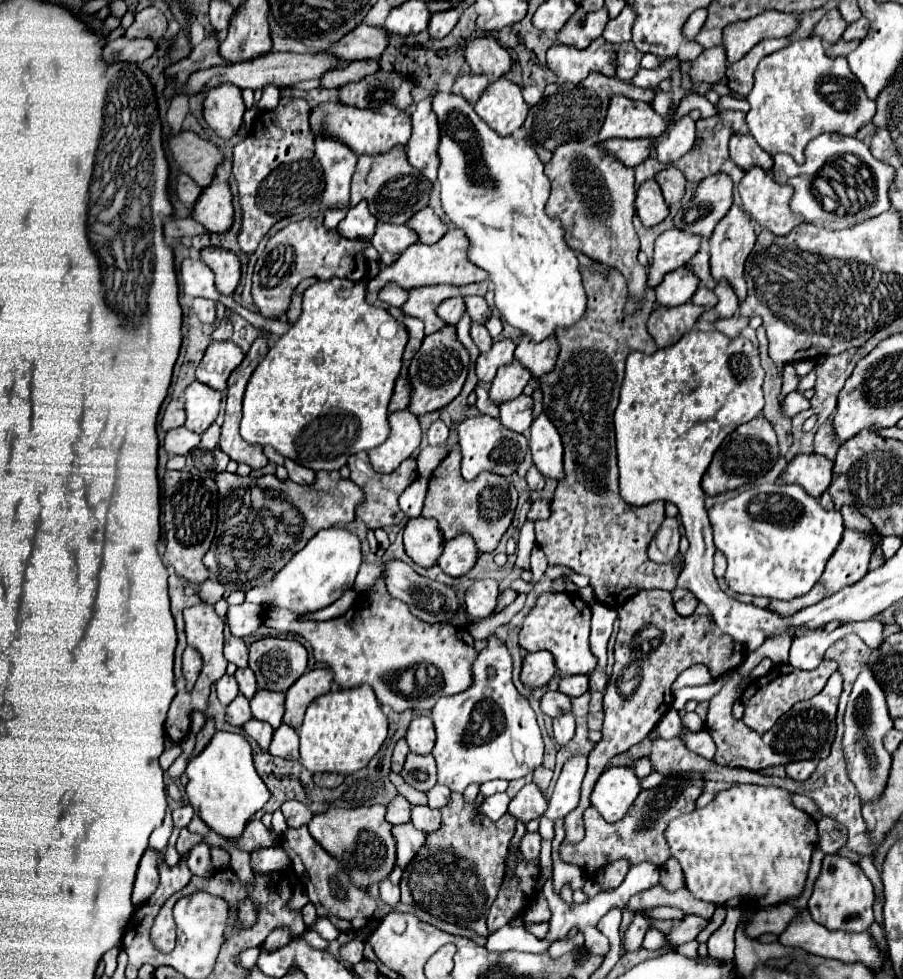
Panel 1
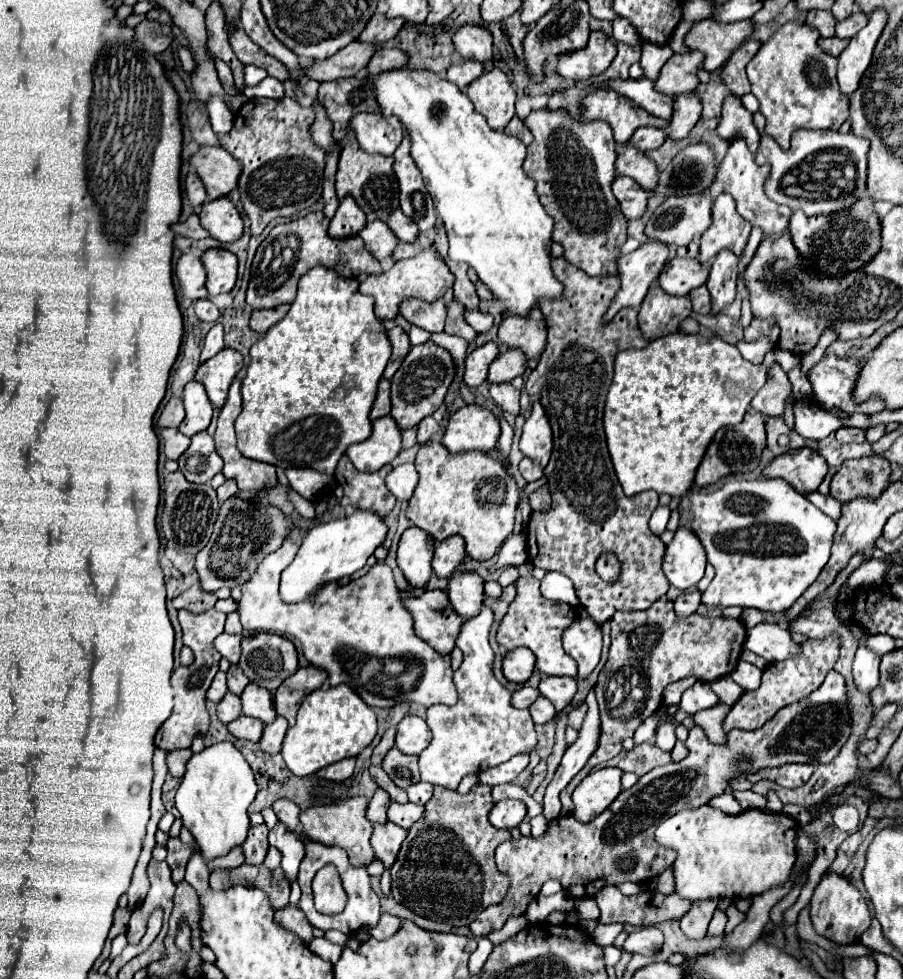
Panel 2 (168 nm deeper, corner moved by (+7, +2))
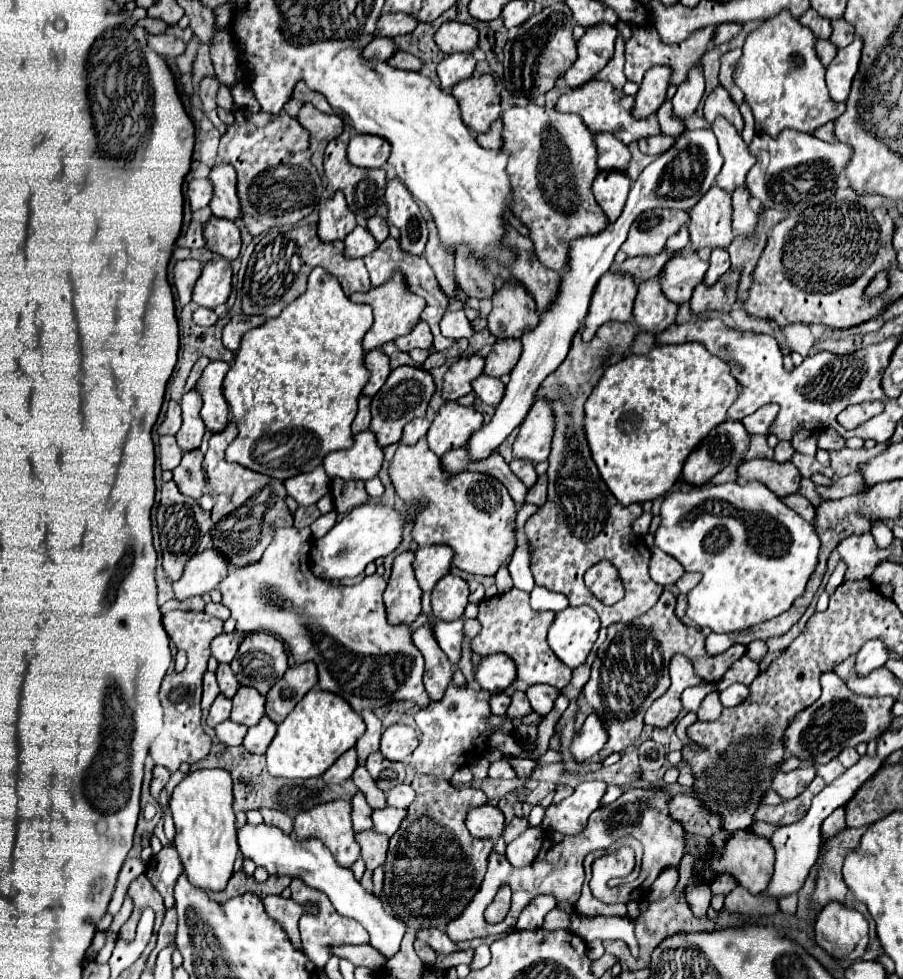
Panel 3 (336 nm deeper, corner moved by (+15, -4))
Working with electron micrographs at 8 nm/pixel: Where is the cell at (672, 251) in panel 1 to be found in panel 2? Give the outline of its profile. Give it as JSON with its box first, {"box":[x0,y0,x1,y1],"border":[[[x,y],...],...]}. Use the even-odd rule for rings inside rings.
{"box":[606,239,670,321],"border":[[[650,239],[634,253],[622,255],[618,259],[622,287],[606,313],[606,321],[610,321],[622,307],[636,307],[644,301],[650,285],[664,269],[668,255],[670,247],[666,243]]]}

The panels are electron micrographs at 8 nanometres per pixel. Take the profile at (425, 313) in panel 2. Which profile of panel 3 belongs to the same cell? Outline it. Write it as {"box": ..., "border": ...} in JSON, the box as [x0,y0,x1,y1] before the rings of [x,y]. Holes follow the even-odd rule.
{"box":[394,321,432,351],"border":[[[422,321],[412,329],[412,333],[404,335],[404,337],[398,337],[394,341],[394,345],[400,349],[400,351],[412,351],[412,349],[426,349],[430,351],[432,349],[432,333],[428,329],[428,325],[424,325]]]}

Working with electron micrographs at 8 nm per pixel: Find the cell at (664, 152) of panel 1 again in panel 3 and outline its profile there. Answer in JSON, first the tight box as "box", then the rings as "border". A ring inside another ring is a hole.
{"box":[672,65,704,119],"border":[[[696,65],[688,71],[688,77],[678,85],[676,95],[672,97],[674,113],[680,119],[686,119],[696,111],[702,95],[704,95],[704,75],[702,75],[702,67]]]}

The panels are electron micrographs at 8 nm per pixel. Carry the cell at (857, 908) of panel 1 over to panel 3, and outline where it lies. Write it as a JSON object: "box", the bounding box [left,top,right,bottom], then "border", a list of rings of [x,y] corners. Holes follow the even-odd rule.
{"box":[814,903,868,961],"border":[[[830,903],[814,925],[816,943],[834,959],[858,961],[868,947],[868,921],[854,909]]]}

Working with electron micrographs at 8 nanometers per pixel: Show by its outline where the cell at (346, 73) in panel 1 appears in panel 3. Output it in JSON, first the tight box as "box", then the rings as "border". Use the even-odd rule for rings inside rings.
{"box":[388,51,422,71],"border":[[[398,51],[390,61],[388,61],[392,67],[398,67],[398,69],[410,69],[410,71],[420,71],[422,69],[422,61],[410,53],[404,53],[404,51]]]}

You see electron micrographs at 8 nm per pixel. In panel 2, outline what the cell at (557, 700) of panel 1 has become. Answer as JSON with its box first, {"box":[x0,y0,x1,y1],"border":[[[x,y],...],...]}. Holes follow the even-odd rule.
{"box":[512,685,540,709],"border":[[[524,685],[522,689],[514,691],[514,695],[512,695],[512,705],[514,705],[514,707],[520,707],[520,709],[528,709],[538,697],[540,697],[540,691],[538,691],[538,689],[534,689],[534,687],[530,687],[530,685]]]}

